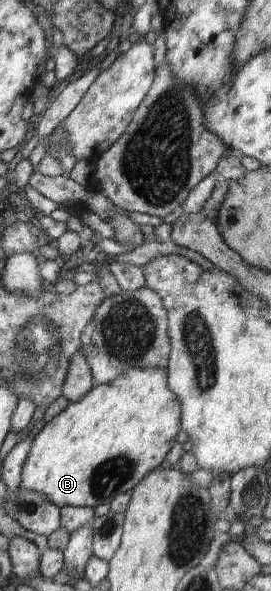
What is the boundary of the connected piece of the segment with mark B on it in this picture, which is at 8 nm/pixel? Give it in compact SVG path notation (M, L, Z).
M129 367L115 376L109 383L94 384L87 395L81 399L69 403L69 405L51 421L47 422L41 431L35 436L29 455L22 465L22 480L19 488L24 490L41 492L51 503L58 508L70 505L82 508L102 507L102 504L111 503L118 495L130 492L150 471L163 465L171 446L176 442L175 437L181 430L182 407L178 397L169 389L166 369Z

